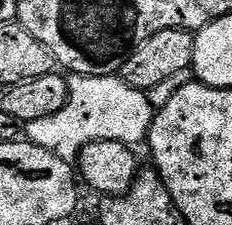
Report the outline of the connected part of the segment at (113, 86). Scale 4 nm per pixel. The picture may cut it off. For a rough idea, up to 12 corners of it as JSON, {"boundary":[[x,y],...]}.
{"boundary":[[71,77],[60,112],[25,141],[61,155],[96,140],[147,141],[147,91]]}

